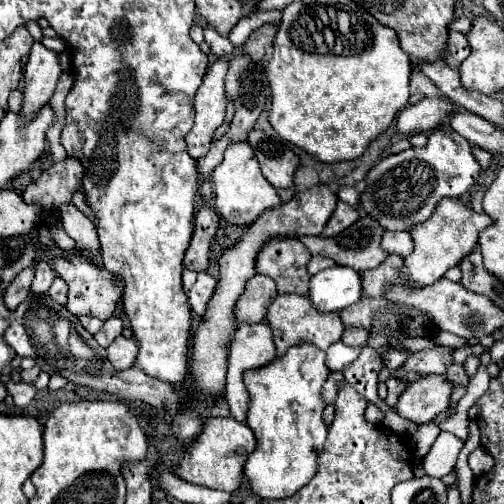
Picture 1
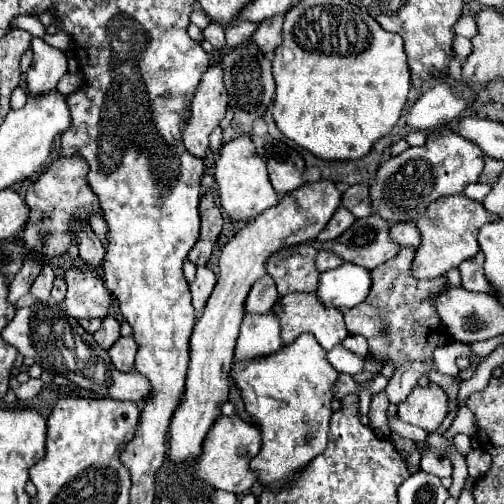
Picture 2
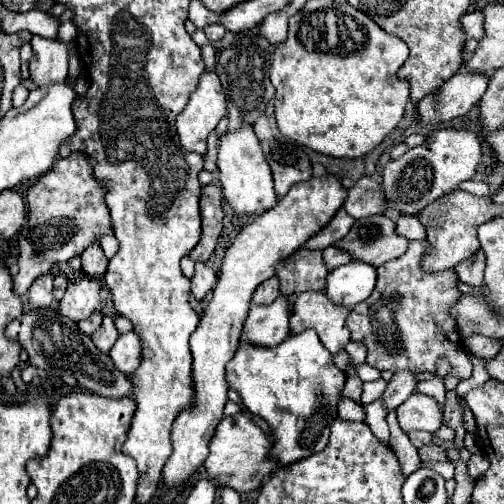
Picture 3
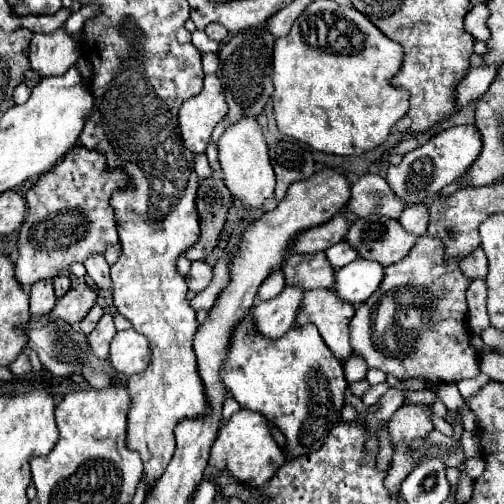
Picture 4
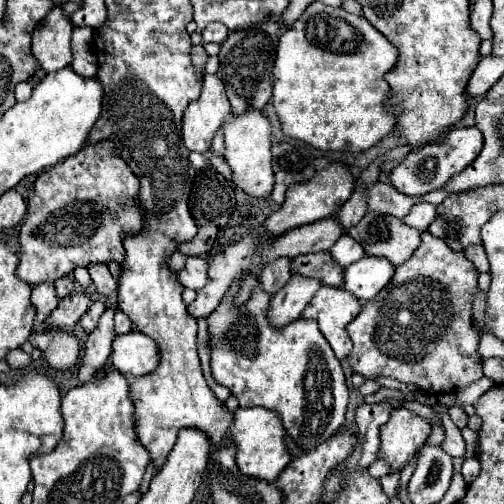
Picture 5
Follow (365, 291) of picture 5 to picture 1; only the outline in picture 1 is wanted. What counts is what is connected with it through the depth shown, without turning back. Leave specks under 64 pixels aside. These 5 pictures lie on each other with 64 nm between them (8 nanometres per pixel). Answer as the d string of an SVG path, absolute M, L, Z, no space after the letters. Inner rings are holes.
M350 266L318 272L310 280L310 300L320 312L340 312L362 298L362 274Z

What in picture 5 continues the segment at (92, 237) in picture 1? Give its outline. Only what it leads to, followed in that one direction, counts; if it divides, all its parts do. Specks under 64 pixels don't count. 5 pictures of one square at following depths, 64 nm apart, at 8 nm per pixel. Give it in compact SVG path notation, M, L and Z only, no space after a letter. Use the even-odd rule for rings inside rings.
M90 264L88 266L88 272L92 276L92 282L96 286L96 290L102 294L102 296L114 296L116 290L118 290L118 282L112 278L112 274L108 272L108 266L106 264Z

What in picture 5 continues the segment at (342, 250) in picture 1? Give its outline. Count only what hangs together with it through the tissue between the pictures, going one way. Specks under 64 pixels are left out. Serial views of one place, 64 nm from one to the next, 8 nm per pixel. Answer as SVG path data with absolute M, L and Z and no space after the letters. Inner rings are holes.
M366 212L366 216L348 232L356 242L364 244L368 256L384 256L392 264L404 264L420 246L422 230L404 224L396 216Z

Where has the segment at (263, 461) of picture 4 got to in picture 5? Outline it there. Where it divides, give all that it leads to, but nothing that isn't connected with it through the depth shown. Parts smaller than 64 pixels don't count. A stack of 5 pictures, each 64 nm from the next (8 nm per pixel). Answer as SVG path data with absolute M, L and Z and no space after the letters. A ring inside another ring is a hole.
M256 406L256 408L238 408L234 412L234 422L232 422L228 442L236 442L238 446L236 462L244 474L266 482L274 482L284 472L284 468L290 466L292 462L292 454L288 452L286 446L286 436L288 432L282 424L280 412Z

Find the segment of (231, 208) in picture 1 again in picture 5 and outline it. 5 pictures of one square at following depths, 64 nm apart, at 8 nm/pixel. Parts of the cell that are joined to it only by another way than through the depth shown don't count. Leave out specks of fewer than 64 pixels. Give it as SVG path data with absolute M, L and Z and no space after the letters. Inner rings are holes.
M248 108L246 112L242 112L240 116L232 116L224 126L224 142L226 142L226 162L232 168L232 178L234 182L250 196L256 198L264 198L272 192L272 184L274 184L274 172L272 172L272 124L266 118L266 114L262 110L256 108Z

